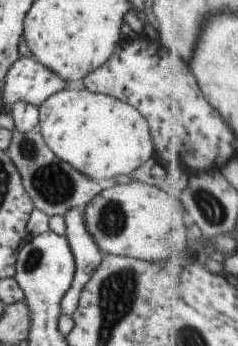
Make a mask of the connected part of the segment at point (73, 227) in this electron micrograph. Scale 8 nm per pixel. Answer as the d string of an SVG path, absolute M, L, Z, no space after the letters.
M67 208L69 212L65 214L67 242L73 253L76 267L71 282L71 288L67 294L61 298L61 314L73 314L79 304L79 296L89 282L91 274L97 270L97 266L102 260L103 252L95 244L93 236L87 232L85 226L85 214L81 208Z

